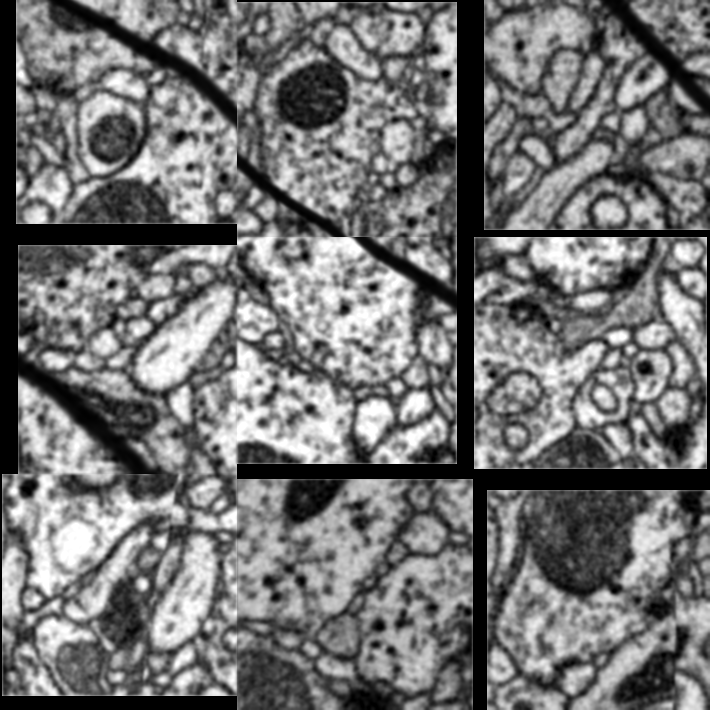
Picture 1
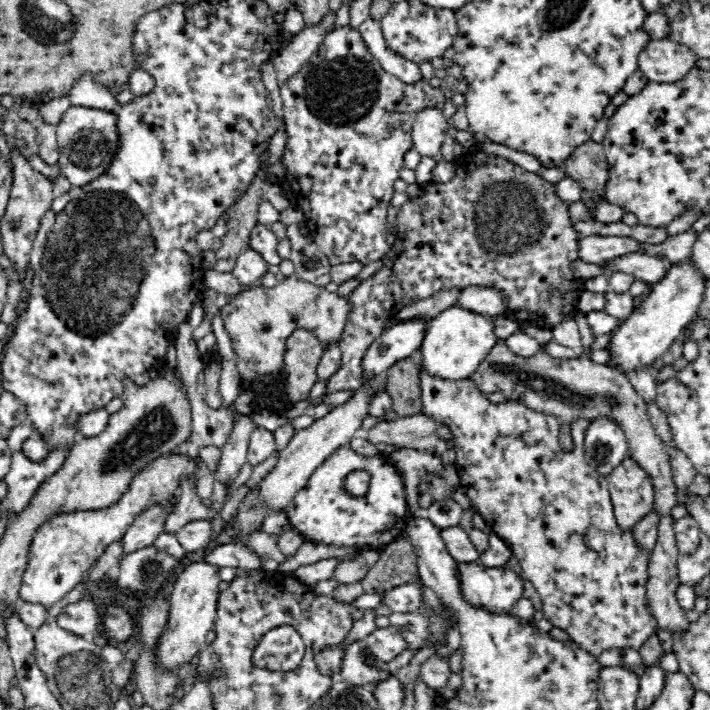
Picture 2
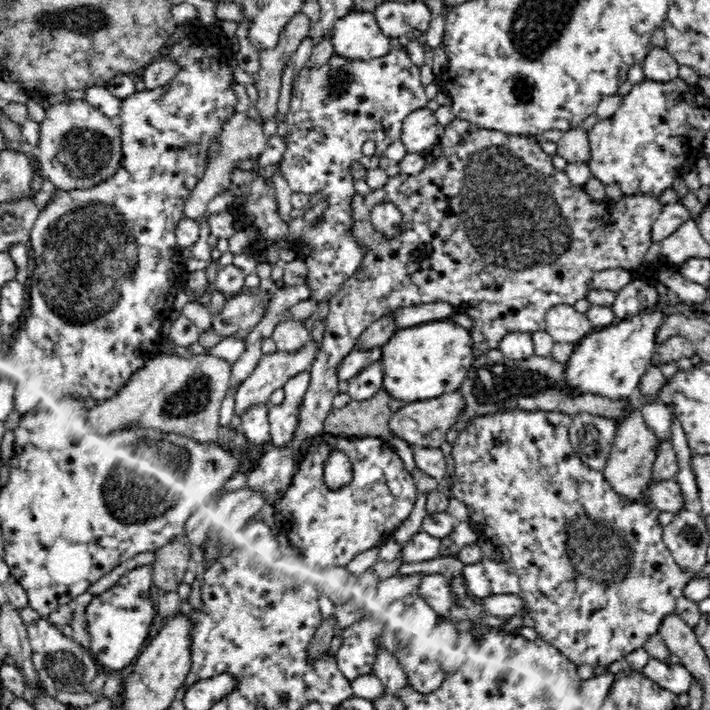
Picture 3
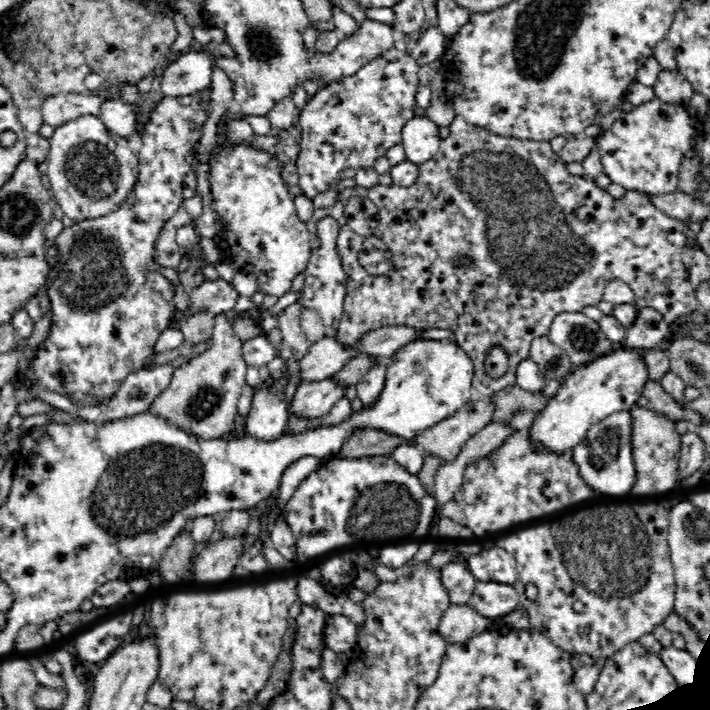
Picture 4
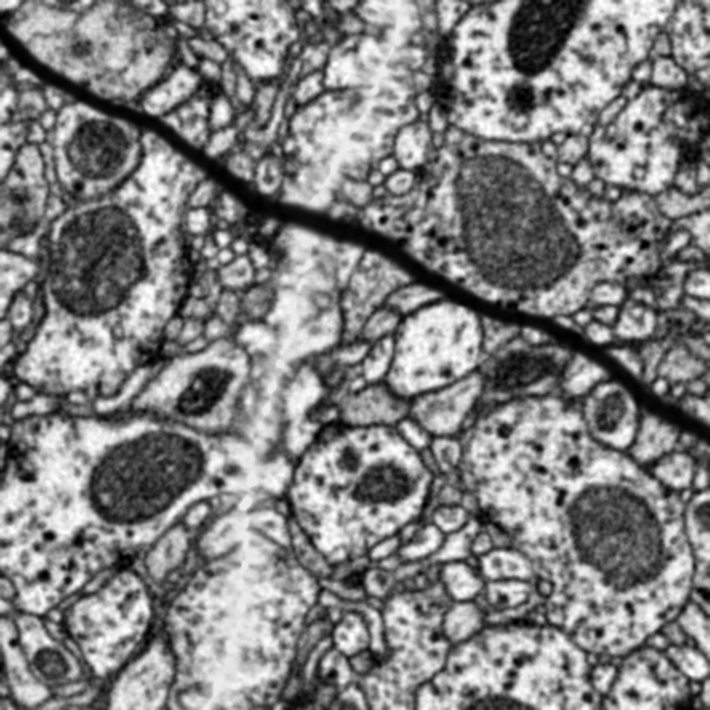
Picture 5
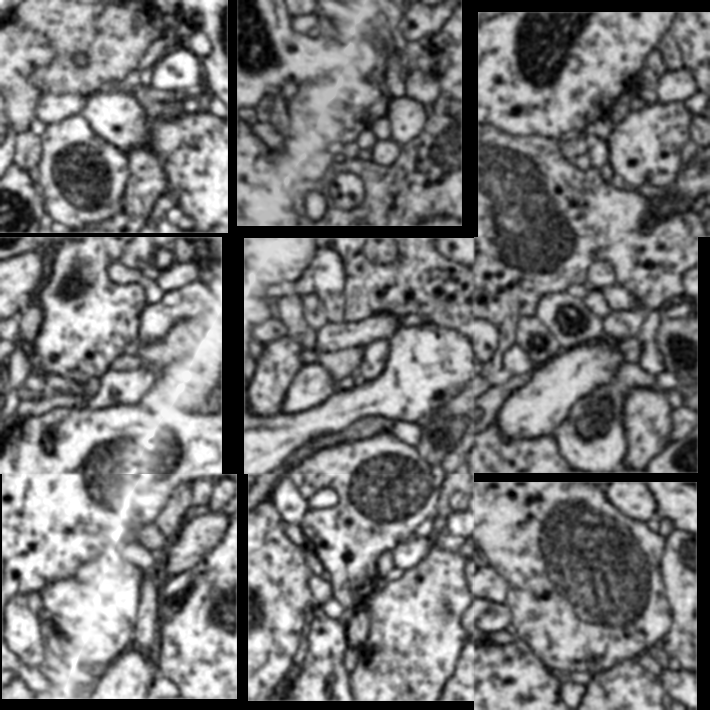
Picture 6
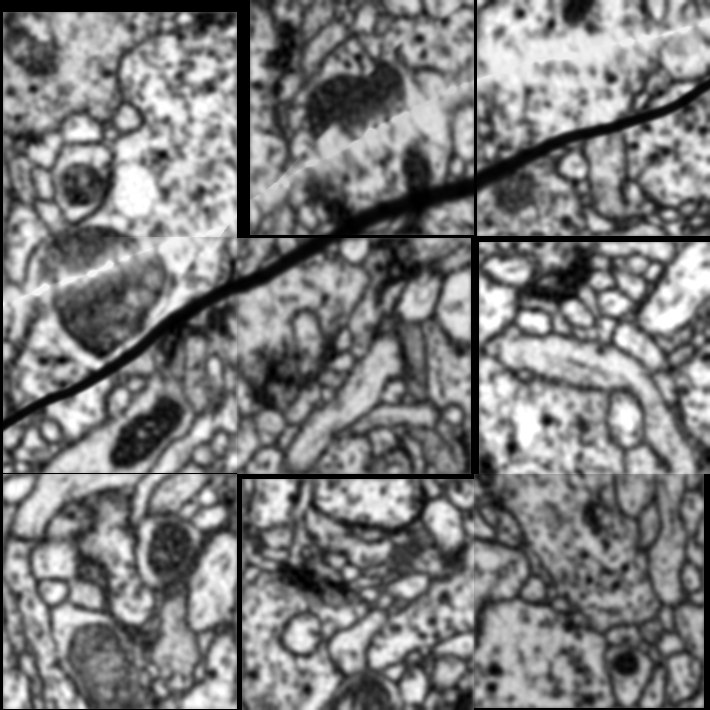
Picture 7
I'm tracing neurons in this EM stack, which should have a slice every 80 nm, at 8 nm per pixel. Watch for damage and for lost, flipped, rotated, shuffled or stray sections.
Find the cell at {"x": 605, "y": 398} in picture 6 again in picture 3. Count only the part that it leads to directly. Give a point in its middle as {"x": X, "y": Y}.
{"x": 592, "y": 436}

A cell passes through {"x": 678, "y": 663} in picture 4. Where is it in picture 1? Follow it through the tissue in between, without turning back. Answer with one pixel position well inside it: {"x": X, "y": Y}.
{"x": 416, "y": 404}

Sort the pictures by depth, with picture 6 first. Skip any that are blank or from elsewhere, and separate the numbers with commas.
6, 4, 5, 3, 1, 2, 7

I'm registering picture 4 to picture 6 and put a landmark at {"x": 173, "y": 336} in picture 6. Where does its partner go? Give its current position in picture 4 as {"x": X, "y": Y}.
{"x": 191, "y": 335}

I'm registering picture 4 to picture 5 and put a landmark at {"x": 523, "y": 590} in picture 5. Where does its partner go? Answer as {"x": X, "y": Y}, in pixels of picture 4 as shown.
{"x": 511, "y": 594}

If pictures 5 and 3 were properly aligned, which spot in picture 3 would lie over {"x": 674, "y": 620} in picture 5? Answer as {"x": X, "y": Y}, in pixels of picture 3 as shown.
{"x": 659, "y": 637}

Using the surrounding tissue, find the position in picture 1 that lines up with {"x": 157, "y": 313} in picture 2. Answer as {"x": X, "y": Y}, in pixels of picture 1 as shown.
{"x": 652, "y": 566}

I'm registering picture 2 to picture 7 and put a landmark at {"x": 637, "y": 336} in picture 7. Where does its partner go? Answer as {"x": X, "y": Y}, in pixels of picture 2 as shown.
{"x": 622, "y": 356}

